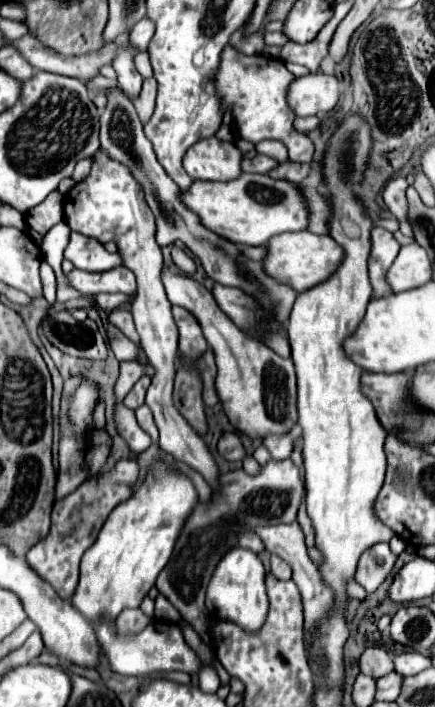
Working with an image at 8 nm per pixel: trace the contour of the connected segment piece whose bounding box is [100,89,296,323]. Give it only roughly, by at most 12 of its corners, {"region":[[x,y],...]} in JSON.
{"region":[[106,91],[100,143],[130,167],[158,245],[182,241],[220,285],[286,321],[296,291],[180,203],[132,101]]}

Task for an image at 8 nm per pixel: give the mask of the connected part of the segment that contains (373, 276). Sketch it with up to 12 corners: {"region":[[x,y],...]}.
{"region":[[382,227],[372,229],[368,261],[374,297],[390,293],[386,271],[400,245]]}

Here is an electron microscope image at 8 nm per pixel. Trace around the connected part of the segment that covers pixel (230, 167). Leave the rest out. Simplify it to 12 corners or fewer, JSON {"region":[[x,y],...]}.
{"region":[[216,137],[194,143],[182,163],[192,179],[238,177],[242,153]]}

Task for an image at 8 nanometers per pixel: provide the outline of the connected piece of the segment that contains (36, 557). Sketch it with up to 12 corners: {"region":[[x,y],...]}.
{"region":[[120,461],[54,503],[50,533],[26,561],[70,599],[84,551],[132,497]]}

